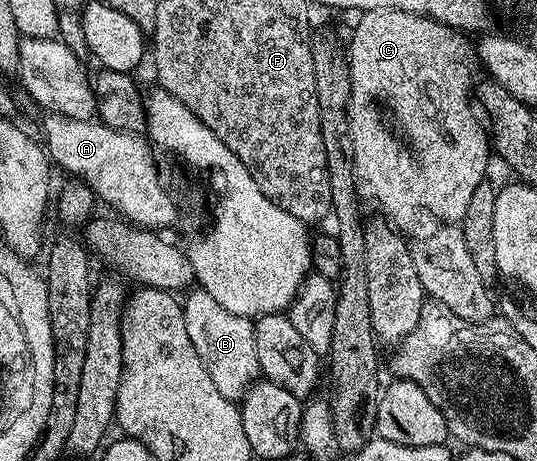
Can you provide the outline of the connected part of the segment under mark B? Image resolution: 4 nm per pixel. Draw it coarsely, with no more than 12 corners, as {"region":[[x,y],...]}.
{"region":[[201,288],[182,302],[209,379],[242,402],[261,377],[252,318]]}

